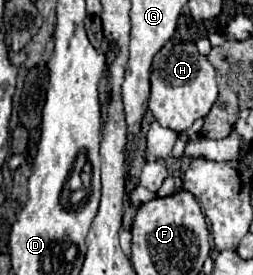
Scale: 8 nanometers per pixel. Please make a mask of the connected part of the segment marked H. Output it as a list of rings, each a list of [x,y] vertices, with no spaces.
[[[167,43],[153,59],[151,71],[151,97],[149,111],[159,121],[159,125],[169,127],[177,133],[189,129],[199,117],[205,117],[213,103],[217,101],[217,81],[215,69],[203,57],[195,43]]]

